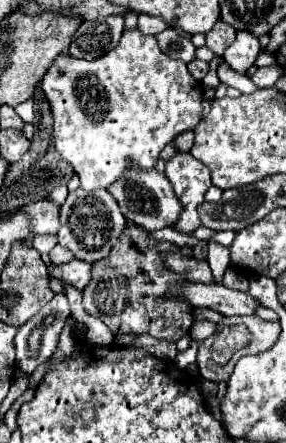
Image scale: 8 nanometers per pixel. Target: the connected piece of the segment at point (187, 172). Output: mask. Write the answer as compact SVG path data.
M187 152L187 154L177 154L167 162L165 176L171 180L177 198L185 206L175 228L179 232L191 232L199 228L201 222L199 222L197 206L205 200L203 196L211 186L209 170Z

